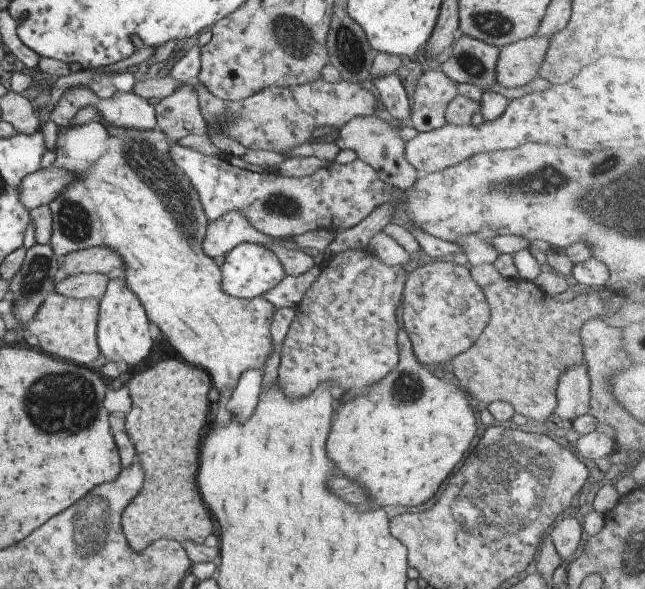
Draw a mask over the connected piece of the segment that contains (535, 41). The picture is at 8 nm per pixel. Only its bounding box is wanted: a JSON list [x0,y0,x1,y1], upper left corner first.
[496,36,549,88]

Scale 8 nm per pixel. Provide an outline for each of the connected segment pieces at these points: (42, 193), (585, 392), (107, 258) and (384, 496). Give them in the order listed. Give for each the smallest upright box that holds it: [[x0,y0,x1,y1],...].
[[18,166,78,211],[554,362,591,423],[61,247,124,277],[328,368,476,510]]

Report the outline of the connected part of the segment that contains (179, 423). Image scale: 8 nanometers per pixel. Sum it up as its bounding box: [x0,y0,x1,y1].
[121,357,214,552]

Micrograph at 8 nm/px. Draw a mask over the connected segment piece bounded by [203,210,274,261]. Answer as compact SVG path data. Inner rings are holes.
M230 210L220 218L208 223L203 252L209 258L220 261L225 254L240 244L256 243L268 246L270 242L274 242L272 236L256 230L246 220L244 214Z

